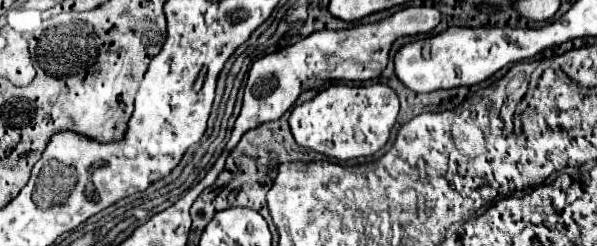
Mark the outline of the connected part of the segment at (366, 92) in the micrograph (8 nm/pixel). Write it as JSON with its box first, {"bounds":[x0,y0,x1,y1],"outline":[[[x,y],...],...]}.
{"bounds":[290,84,398,162],"outline":[[[386,84],[368,86],[330,86],[316,98],[296,106],[290,114],[290,128],[294,140],[330,160],[346,162],[360,156],[372,156],[378,152],[390,134],[390,128],[398,116],[398,96]]]}

